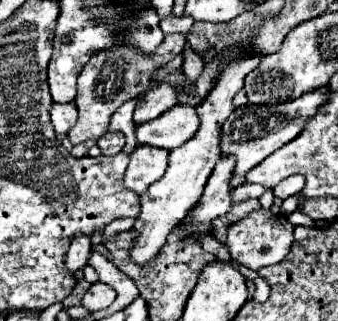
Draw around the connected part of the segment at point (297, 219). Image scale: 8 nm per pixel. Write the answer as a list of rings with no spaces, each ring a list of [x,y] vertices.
[[[298,203],[296,211],[292,212],[288,218],[290,218],[290,222],[294,224],[294,226],[306,226],[312,228],[312,226],[316,226],[316,222],[309,221],[308,216],[304,216],[304,214],[300,210],[300,206],[302,203]]]

